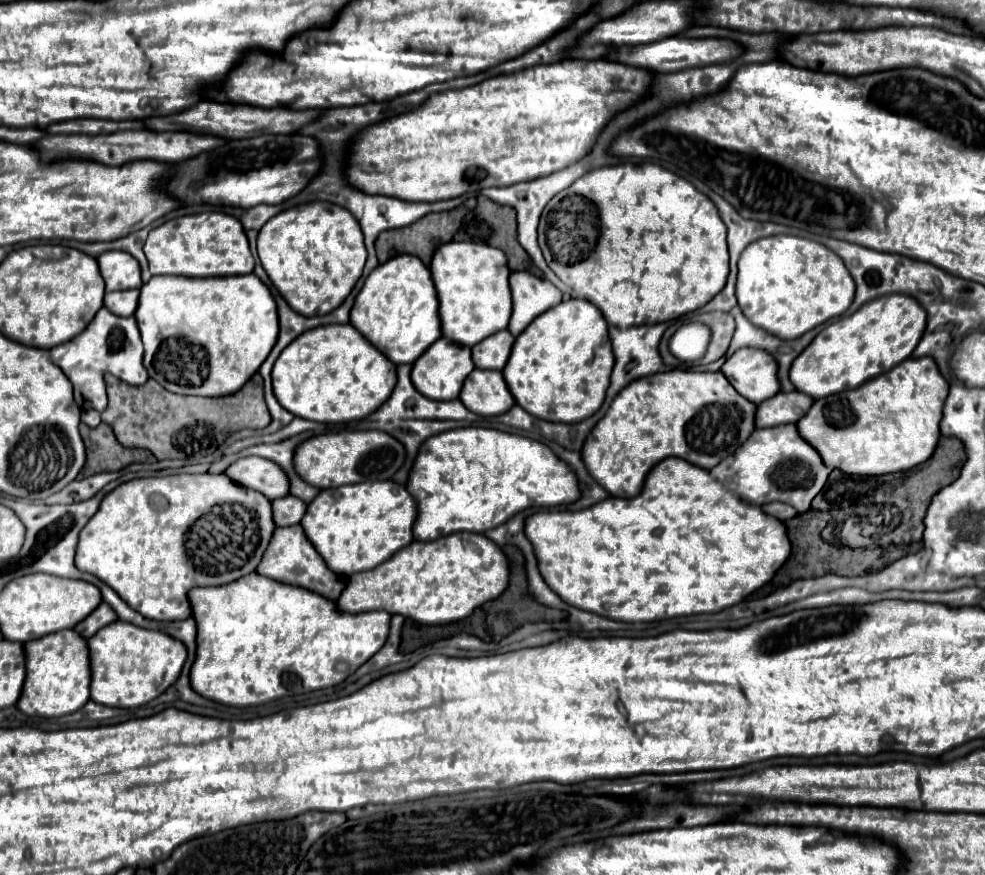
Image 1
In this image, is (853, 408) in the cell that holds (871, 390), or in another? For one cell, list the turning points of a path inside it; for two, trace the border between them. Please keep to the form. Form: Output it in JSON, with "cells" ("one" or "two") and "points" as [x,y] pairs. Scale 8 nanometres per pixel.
{"cells":"one","points":[[866,406]]}

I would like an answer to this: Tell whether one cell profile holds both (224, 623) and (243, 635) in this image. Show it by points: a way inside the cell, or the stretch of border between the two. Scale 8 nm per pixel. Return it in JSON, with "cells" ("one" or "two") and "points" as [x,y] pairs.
{"cells":"one","points":[[241,630]]}

